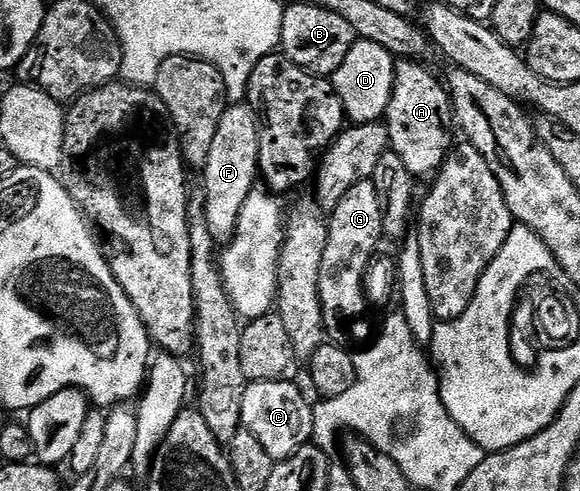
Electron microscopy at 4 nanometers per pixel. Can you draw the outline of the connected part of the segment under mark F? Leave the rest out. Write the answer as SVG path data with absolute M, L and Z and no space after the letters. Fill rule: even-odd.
M247 103L229 104L218 122L210 155L202 170L202 190L205 195L206 222L216 243L231 241L238 227L238 215L258 183L260 167L260 123L252 106Z

